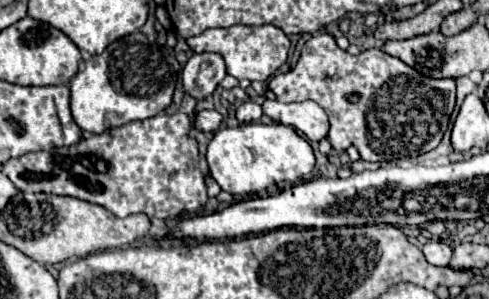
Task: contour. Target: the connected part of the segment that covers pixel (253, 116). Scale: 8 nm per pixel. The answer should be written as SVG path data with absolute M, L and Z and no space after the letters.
M252 100L242 102L240 108L236 110L238 122L256 122L256 120L260 120L260 116L262 116L262 106Z

